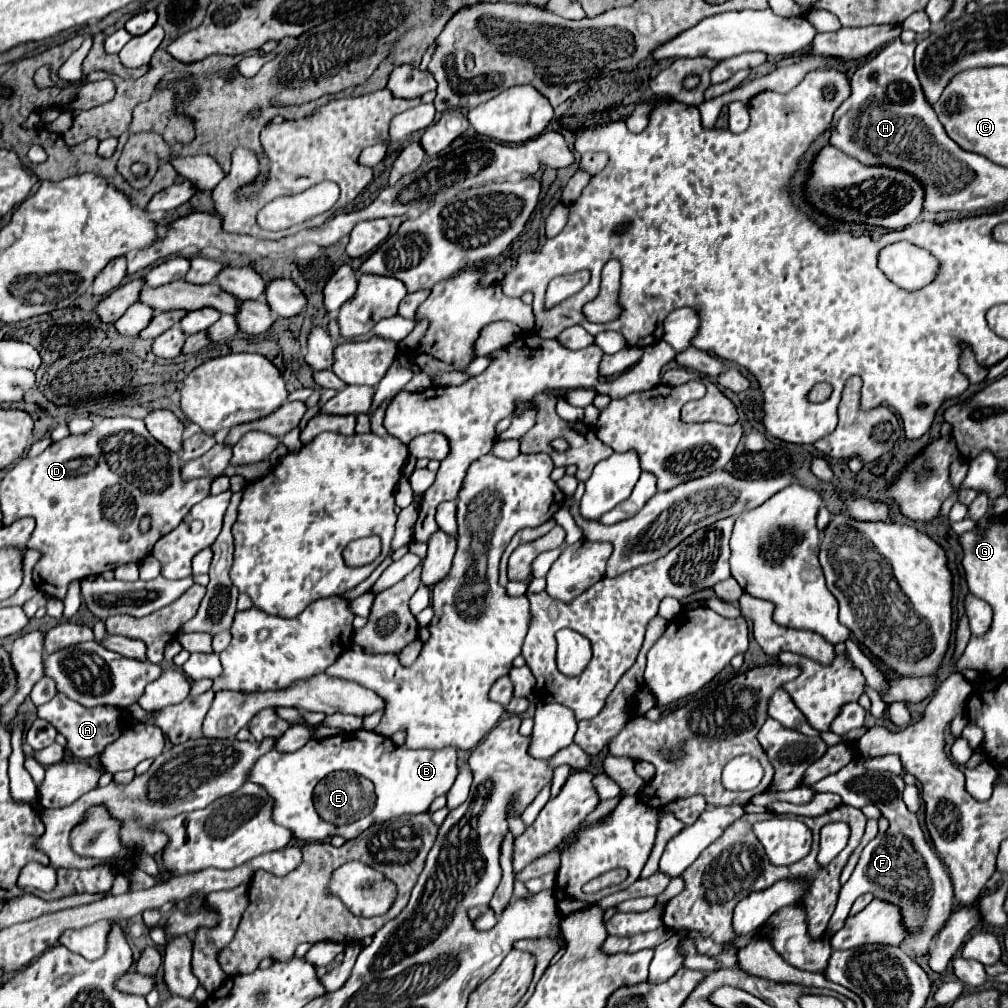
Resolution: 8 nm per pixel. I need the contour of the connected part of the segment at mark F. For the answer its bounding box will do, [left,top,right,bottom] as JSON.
[812,758,954,958]

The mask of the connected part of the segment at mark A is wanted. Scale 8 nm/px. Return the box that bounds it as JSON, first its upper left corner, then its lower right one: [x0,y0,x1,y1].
[38,694,122,760]

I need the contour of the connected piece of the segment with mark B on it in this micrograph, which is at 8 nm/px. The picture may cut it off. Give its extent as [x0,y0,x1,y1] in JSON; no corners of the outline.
[248,730,458,840]

